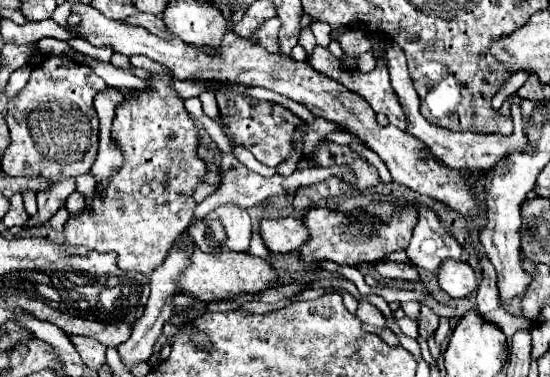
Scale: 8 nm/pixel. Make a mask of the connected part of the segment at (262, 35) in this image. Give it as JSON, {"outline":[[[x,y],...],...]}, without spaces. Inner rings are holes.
{"outline":[[[271,18],[271,20],[267,20],[267,22],[255,32],[255,36],[251,38],[251,42],[267,48],[269,52],[279,52],[277,32],[279,32],[279,20],[277,20],[277,18]]]}

